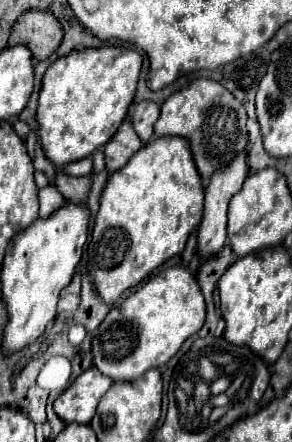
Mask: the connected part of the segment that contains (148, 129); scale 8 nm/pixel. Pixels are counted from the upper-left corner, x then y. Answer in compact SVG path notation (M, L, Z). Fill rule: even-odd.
M138 102L136 112L132 118L132 124L142 138L142 142L148 142L148 138L154 134L154 122L160 116L160 106L154 102Z

